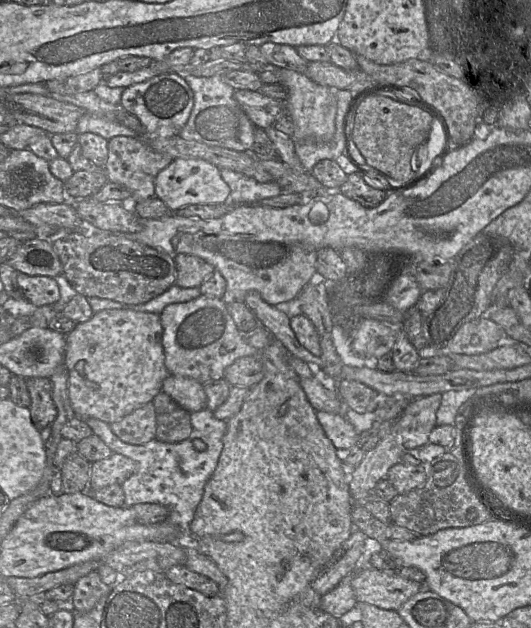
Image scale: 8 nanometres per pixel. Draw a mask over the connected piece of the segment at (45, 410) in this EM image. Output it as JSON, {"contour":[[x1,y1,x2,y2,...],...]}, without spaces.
{"contour":[[31,377,26,379,26,385,31,398,29,410,32,423,43,435,57,416,52,399,52,383,46,377]]}

